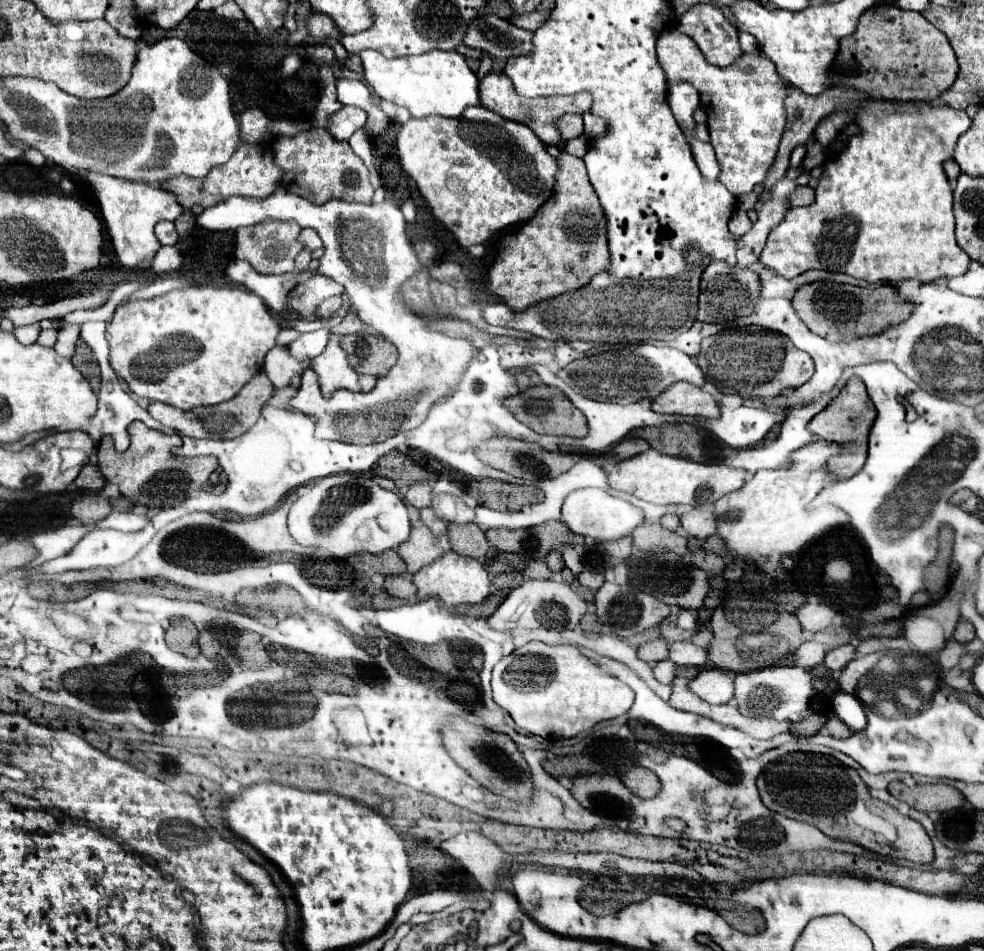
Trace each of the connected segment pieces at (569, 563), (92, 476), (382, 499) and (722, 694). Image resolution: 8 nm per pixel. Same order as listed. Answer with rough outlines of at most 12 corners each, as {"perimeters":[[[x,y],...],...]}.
{"perimeters":[[[564,546],[564,564],[572,574],[582,572],[582,560],[574,546]],[[86,464],[74,484],[82,490],[102,490],[100,468]],[[370,474],[316,480],[288,530],[332,558],[396,550],[402,498]],[[702,670],[688,686],[710,704],[734,698],[734,672]]]}

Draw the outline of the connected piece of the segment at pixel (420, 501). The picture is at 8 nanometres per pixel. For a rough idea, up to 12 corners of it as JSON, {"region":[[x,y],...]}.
{"region":[[426,482],[406,490],[406,498],[416,508],[432,502],[432,488]]}

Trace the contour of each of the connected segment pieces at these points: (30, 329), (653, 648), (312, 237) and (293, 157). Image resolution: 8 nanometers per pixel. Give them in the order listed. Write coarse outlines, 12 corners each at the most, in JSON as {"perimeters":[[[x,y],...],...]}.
{"perimeters":[[[38,324],[16,328],[16,338],[22,344],[34,344]],[[666,640],[648,642],[640,648],[646,662],[660,662],[668,656]],[[302,232],[298,240],[306,250],[322,248],[318,232]],[[324,128],[280,136],[282,186],[314,204],[364,204],[374,188]]]}

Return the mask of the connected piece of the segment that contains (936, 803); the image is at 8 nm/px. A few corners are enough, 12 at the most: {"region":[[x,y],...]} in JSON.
{"region":[[892,782],[888,792],[922,812],[960,808],[964,796],[948,784]]}

